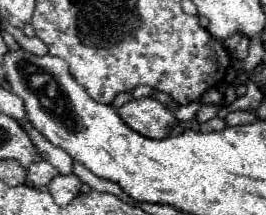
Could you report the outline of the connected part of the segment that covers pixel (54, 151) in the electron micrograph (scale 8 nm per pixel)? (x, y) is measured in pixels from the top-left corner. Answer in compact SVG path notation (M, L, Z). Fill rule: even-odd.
M21 122L21 126L25 126L25 130L29 130L29 136L31 136L33 144L37 146L37 152L43 160L51 162L59 170L59 174L71 174L73 158L65 150L53 146L49 140L45 140L41 134L37 134L37 130L33 130L33 126L29 126L29 122Z

